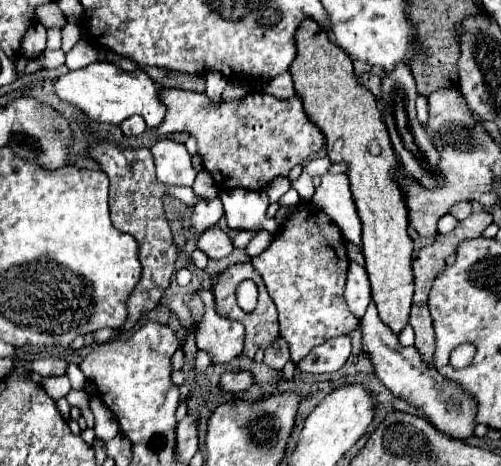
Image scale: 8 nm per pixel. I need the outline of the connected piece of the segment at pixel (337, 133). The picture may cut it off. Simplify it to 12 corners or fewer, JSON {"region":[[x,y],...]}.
{"region":[[306,18],[290,74],[348,178],[380,320],[414,294],[396,154],[350,56]]}

